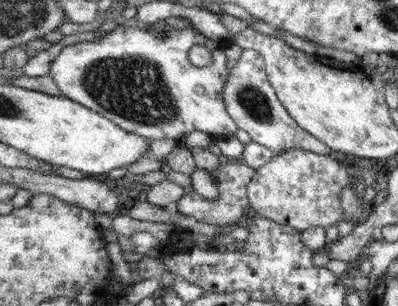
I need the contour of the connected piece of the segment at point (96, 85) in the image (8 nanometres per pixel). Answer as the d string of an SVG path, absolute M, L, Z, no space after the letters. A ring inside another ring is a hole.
M191 25L182 30L144 30L118 26L98 41L86 41L64 47L51 65L50 76L63 95L93 109L116 122L122 129L148 140L176 139L192 131L203 131L212 138L234 136L238 123L234 122L225 104L225 85L229 80L225 41L214 41L202 35ZM194 45L205 46L212 54L212 64L195 67L188 59Z

